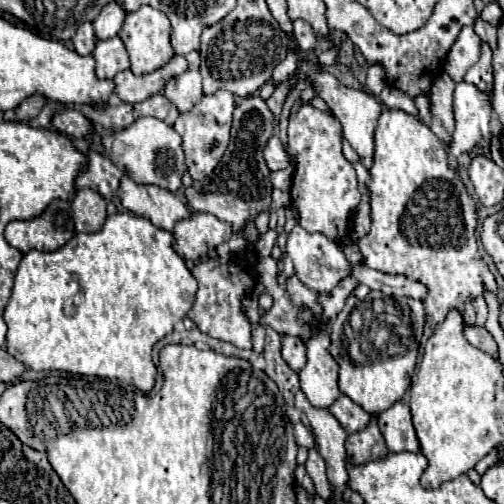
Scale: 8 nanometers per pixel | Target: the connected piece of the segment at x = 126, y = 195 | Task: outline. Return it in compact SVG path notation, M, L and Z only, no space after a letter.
M126 173L120 181L118 197L126 209L150 219L156 227L170 233L180 219L186 219L192 213L192 209L178 195L154 185L134 185Z

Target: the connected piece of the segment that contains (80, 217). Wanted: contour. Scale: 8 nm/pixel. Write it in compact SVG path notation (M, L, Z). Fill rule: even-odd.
M78 189L72 201L74 225L78 233L96 233L106 221L106 199L92 189Z

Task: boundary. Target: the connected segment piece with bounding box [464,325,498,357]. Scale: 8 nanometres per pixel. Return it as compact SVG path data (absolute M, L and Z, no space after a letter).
M466 325L464 333L466 333L466 339L468 339L474 347L490 353L492 357L498 357L498 345L496 345L496 341L492 339L492 335L490 335L486 329L482 329L482 327L478 327L478 325L476 325L476 327L468 327L468 325Z

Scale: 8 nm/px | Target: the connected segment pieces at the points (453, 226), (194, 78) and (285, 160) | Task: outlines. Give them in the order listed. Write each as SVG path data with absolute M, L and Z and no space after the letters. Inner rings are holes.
M384 107L374 139L374 165L368 185L372 229L358 241L358 247L366 257L366 267L394 275L402 273L422 281L430 289L424 301L426 317L430 323L438 325L450 309L464 311L466 299L482 295L484 289L498 291L494 275L478 255L472 203L466 193L462 193L466 187L458 173L448 165L442 141L414 115ZM460 203L464 203L464 221ZM406 225L416 225L416 231L406 233Z
M188 69L180 77L174 77L166 83L164 97L180 111L190 111L202 99L202 77L196 69Z
M278 135L270 137L270 141L264 149L264 157L266 157L266 163L268 163L270 171L280 171L280 169L286 169L290 165L290 155L286 153Z

